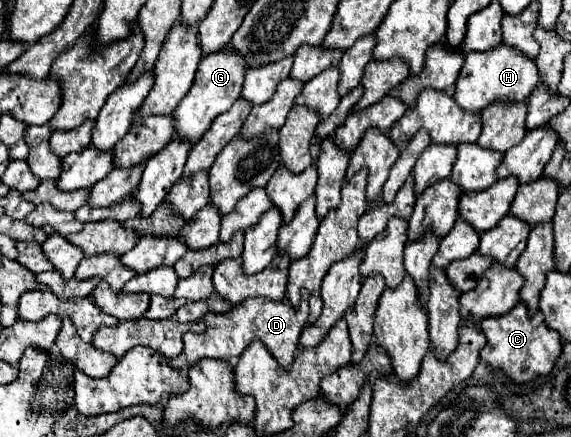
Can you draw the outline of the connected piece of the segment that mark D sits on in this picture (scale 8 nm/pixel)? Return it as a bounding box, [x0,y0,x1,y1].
[184,293,308,369]

